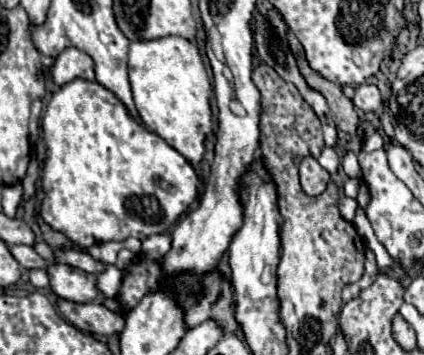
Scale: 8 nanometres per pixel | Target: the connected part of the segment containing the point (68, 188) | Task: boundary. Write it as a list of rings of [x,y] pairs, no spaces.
[[[75,78],[71,82],[67,82],[67,86],[61,86],[49,100],[47,104],[47,110],[45,110],[45,116],[41,120],[41,128],[43,128],[43,142],[45,142],[45,148],[47,148],[47,162],[45,162],[45,168],[43,168],[43,178],[41,178],[41,186],[45,188],[45,200],[43,200],[43,206],[41,206],[41,216],[43,220],[53,228],[53,230],[59,230],[63,232],[69,240],[73,240],[77,244],[79,250],[89,250],[89,246],[97,244],[97,242],[109,242],[109,240],[115,240],[115,242],[123,242],[127,240],[129,236],[133,238],[139,238],[139,240],[145,240],[153,234],[163,234],[163,232],[169,232],[175,222],[179,220],[179,216],[187,210],[187,206],[195,200],[197,196],[197,184],[199,184],[199,178],[193,170],[193,166],[175,150],[171,148],[163,138],[159,138],[157,134],[149,132],[145,128],[145,124],[137,122],[127,106],[123,106],[123,102],[111,92],[107,90],[105,86],[101,86],[99,82],[95,80],[83,80],[83,78]]]

